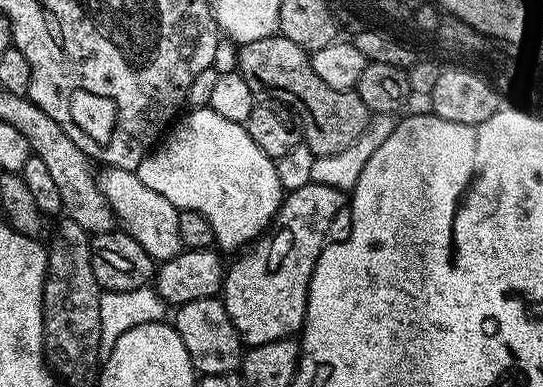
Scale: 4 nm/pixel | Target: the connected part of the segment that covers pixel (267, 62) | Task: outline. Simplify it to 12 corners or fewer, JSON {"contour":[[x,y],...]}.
{"contour":[[280,32],[246,42],[235,70],[301,119],[316,157],[343,152],[371,121],[356,89],[315,76]]}

